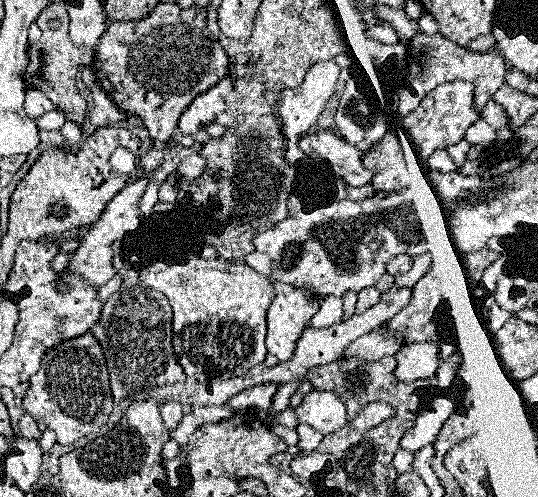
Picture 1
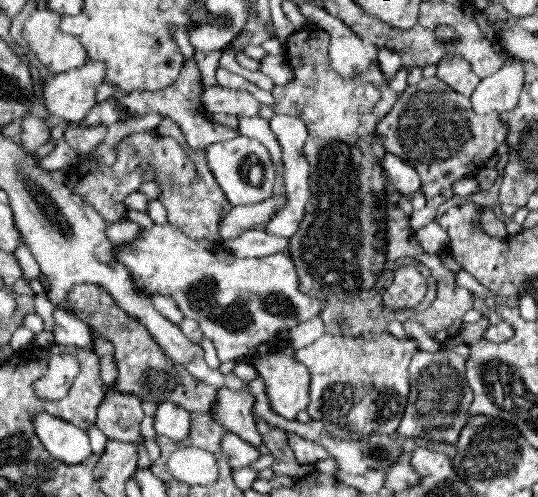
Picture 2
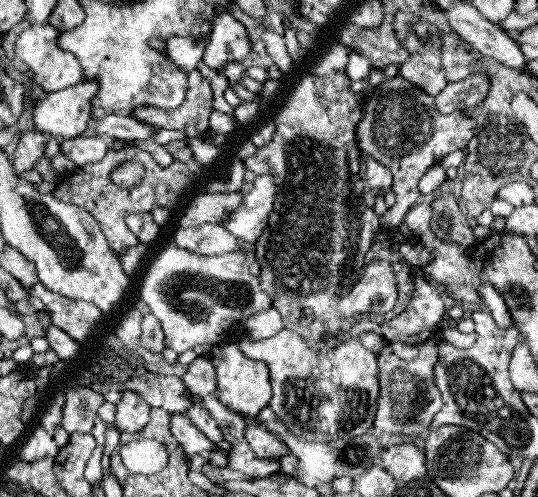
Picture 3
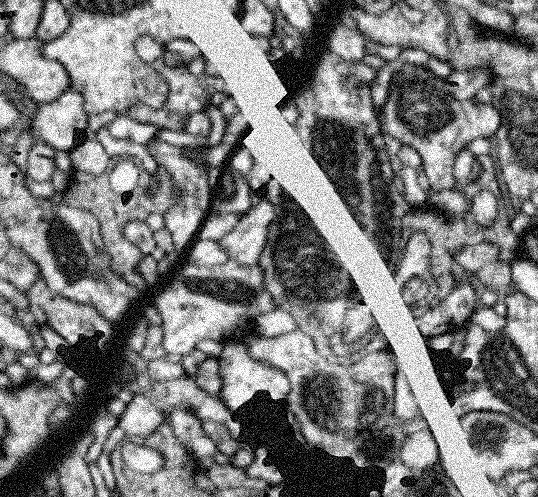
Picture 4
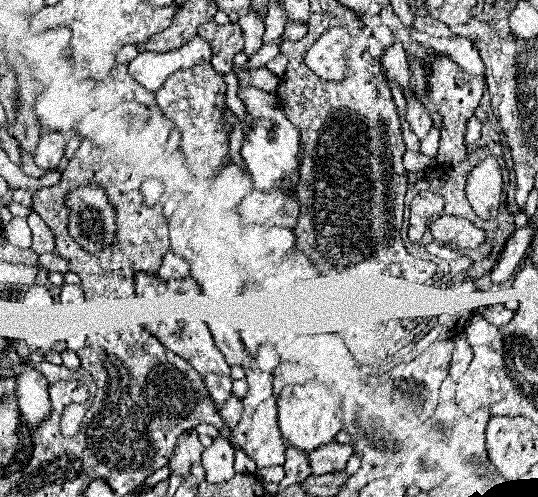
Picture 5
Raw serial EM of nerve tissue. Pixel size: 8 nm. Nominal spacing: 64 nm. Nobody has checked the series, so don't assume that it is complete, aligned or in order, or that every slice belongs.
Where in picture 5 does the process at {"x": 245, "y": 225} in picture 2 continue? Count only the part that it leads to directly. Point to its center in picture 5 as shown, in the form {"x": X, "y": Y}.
{"x": 229, "y": 186}

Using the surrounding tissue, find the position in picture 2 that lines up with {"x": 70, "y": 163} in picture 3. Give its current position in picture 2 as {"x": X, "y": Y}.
{"x": 74, "y": 152}

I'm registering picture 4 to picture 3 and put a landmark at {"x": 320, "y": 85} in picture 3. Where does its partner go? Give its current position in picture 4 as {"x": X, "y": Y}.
{"x": 339, "y": 66}

